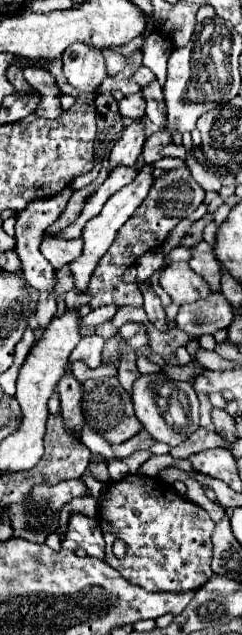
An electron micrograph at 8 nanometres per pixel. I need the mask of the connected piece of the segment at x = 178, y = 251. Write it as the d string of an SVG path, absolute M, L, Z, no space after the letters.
M177 247L173 249L170 254L167 256L167 260L163 262L161 267L164 267L166 263L169 263L171 260L174 262L185 261L188 262L191 258L192 248Z

